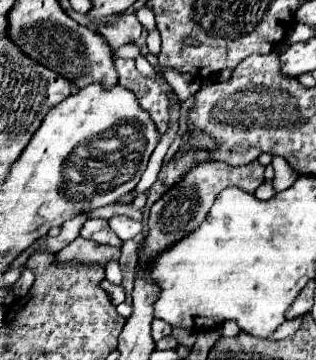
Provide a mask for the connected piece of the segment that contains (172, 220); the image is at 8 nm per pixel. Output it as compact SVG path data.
M210 161L210 163L202 163L198 167L194 167L184 179L182 183L178 183L176 187L172 187L160 201L156 201L150 209L150 219L148 219L148 227L150 227L150 235L144 241L142 249L138 251L138 255L146 257L152 253L160 253L164 249L168 249L172 243L176 243L178 239L182 239L184 235L188 235L190 231L194 231L204 217L208 215L212 203L216 201L218 193L224 191L226 187L240 187L248 193L256 191L256 187L264 181L264 167L258 161L252 161L248 165L242 167L230 167L226 163L220 161Z

